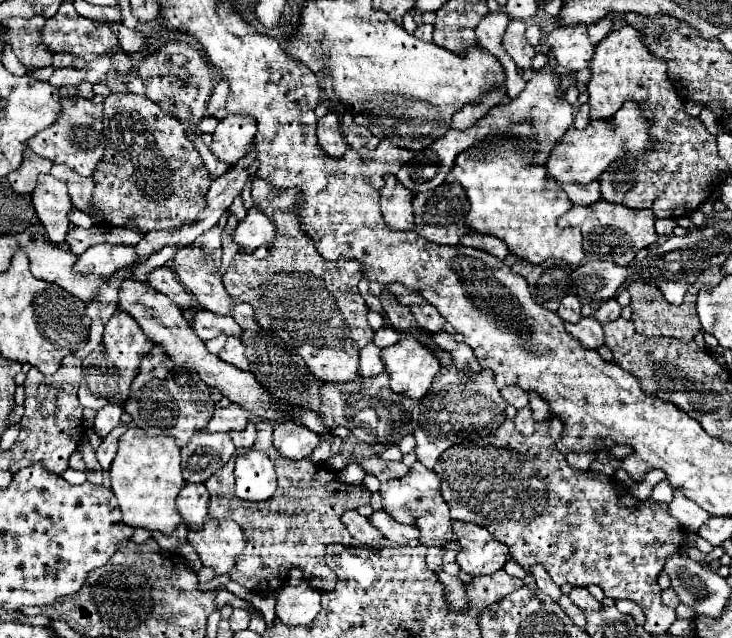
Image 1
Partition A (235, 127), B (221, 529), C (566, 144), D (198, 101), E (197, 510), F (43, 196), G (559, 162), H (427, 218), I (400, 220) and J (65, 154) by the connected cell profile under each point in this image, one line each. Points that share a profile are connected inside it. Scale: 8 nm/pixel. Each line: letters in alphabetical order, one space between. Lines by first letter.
A
B
C G
D
E
F
H
I
J

